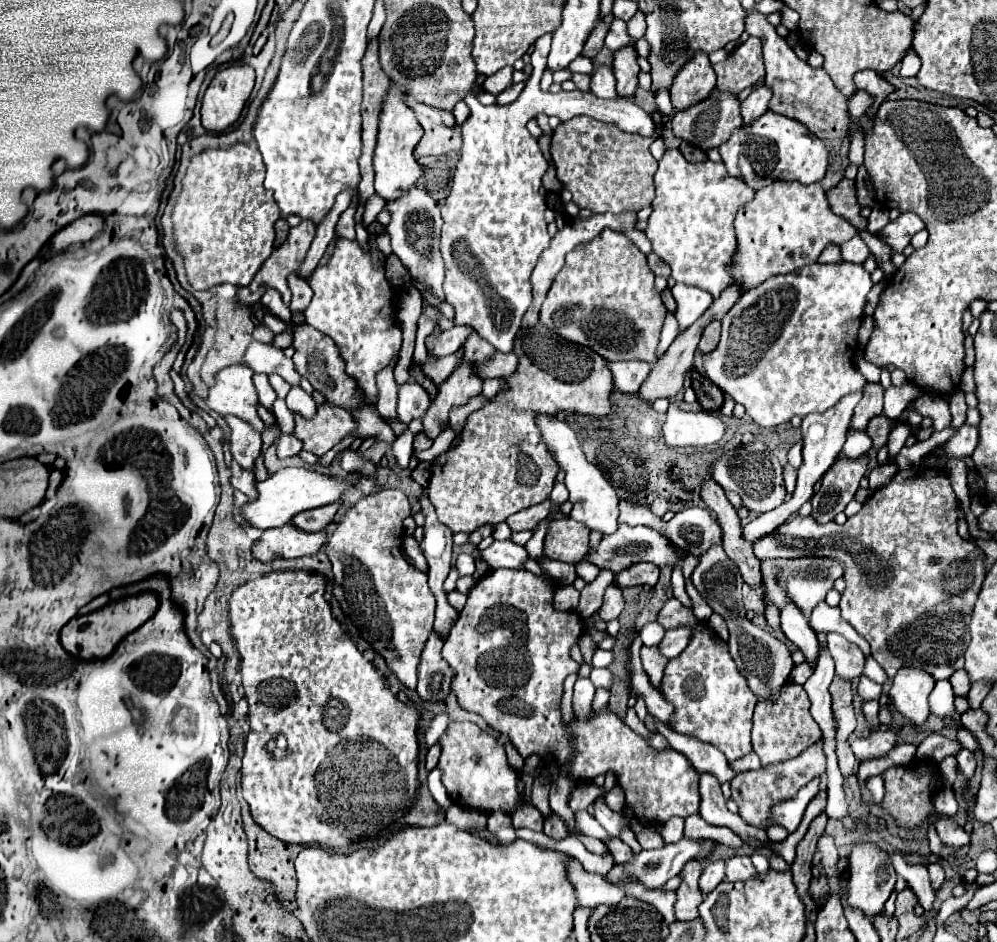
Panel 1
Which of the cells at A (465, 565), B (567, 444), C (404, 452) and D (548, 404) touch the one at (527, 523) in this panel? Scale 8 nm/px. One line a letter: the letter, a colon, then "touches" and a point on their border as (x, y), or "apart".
A: apart
B: apart
C: apart
D: touches (526, 508)

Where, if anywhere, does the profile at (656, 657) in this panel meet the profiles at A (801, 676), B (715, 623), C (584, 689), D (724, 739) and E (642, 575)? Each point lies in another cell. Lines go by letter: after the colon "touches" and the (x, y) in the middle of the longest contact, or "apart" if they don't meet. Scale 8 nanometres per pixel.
A: apart
B: apart
C: apart
D: touches (663, 674)
E: apart

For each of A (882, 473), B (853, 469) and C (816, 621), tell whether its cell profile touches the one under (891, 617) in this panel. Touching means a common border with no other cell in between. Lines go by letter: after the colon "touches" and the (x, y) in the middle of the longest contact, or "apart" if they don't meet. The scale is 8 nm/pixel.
A: touches (887, 483)
B: touches (820, 523)
C: touches (855, 630)

